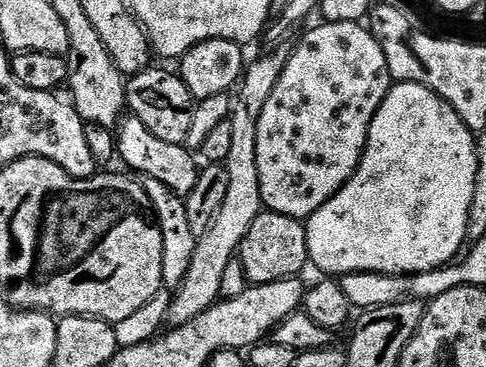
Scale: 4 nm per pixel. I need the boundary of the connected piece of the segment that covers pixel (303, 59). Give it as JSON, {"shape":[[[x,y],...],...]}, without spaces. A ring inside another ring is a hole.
{"shape":[[[319,22],[316,28],[310,28],[302,33],[303,41],[295,52],[293,48],[290,53],[281,82],[277,82],[269,102],[265,102],[265,110],[261,110],[261,122],[257,122],[257,174],[261,174],[263,207],[302,221],[321,210],[357,170],[367,145],[369,126],[393,83],[385,50],[370,27],[353,22]]]}

